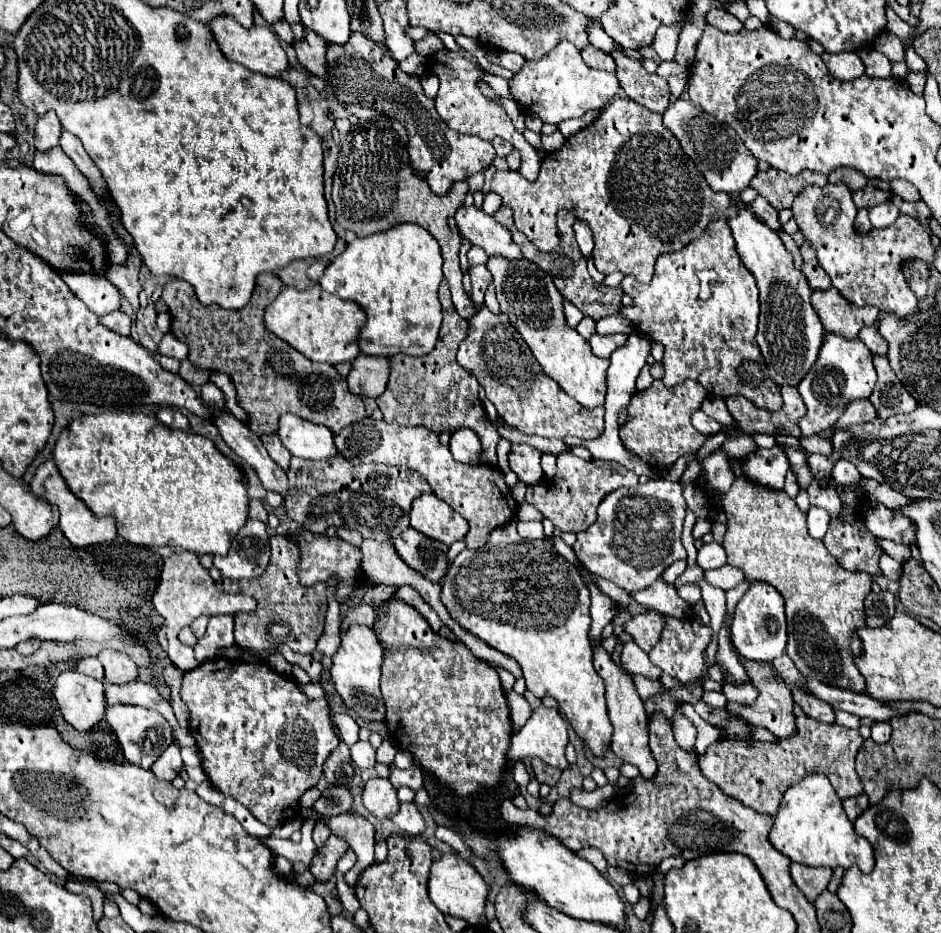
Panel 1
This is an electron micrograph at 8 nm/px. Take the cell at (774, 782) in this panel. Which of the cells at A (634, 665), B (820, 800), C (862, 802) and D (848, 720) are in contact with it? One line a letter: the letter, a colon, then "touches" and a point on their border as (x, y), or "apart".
A: apart
B: touches (802, 779)
C: touches (853, 796)
D: touches (846, 726)

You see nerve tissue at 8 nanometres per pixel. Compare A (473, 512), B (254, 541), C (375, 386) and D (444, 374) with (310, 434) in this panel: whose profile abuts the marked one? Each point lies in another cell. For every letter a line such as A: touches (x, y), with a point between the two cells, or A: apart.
A: touches (335, 444)
B: apart
C: apart
D: apart

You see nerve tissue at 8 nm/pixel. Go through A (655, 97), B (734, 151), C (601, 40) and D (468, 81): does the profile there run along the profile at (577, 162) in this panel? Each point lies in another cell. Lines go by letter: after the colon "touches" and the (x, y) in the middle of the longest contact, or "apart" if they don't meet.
A: touches (643, 105)
B: touches (691, 158)
C: apart
D: touches (537, 174)

